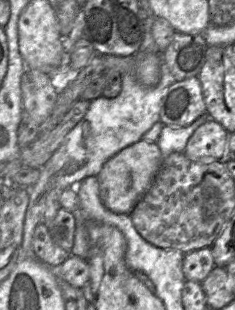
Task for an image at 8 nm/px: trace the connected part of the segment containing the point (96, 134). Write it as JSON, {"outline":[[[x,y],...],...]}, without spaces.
{"outline":[[[162,62],[160,81],[154,87],[139,84],[133,75],[122,74],[122,89],[115,98],[98,97],[90,101],[84,117],[68,132],[58,149],[40,170],[37,182],[28,187],[29,203],[25,214],[21,258],[36,258],[32,248],[33,233],[43,223],[46,198],[50,189],[61,190],[76,187],[83,179],[98,176],[103,165],[123,148],[136,143],[156,122],[160,121],[161,100],[165,89],[175,78]]]}

